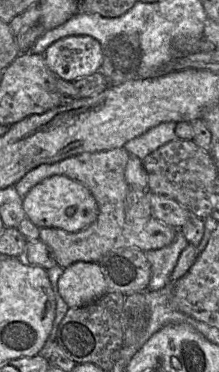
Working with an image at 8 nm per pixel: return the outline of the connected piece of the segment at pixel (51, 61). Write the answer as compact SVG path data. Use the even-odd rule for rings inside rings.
M73 35L50 45L44 58L57 79L73 82L101 71L103 48L91 36Z

